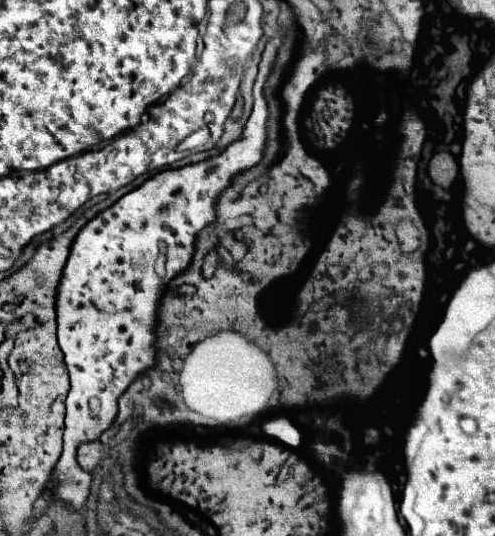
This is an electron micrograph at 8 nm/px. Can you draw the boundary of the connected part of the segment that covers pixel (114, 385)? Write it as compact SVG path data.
M282 28L264 48L252 90L254 108L240 140L226 146L226 150L214 158L158 172L140 188L124 194L114 206L100 212L76 236L56 302L58 344L70 374L64 452L54 466L54 482L48 484L50 492L42 492L34 502L34 520L54 502L64 502L70 510L84 506L92 477L76 462L76 448L82 442L96 440L112 424L118 414L120 394L140 372L156 366L154 326L158 324L158 306L168 284L192 262L198 232L216 222L218 196L232 186L236 174L254 168L264 158L268 138L264 84L284 36L286 30Z

